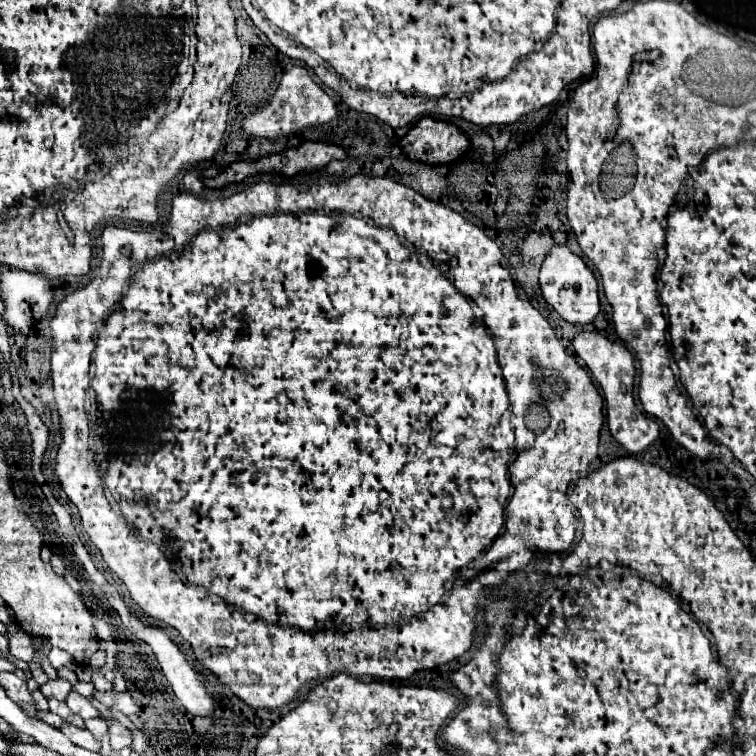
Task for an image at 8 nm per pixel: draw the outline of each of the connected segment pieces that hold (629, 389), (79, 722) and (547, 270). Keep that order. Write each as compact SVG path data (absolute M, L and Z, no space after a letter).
M581 330L573 338L573 348L575 348L577 356L583 358L583 362L591 370L593 378L601 386L601 392L605 398L605 410L607 410L607 426L609 426L609 432L613 434L613 438L621 446L625 446L627 452L631 452L631 454L645 450L659 436L659 426L635 406L635 398L633 398L635 362L633 362L631 352L623 344L601 336L597 330Z
M49 698L49 710L51 710L53 714L59 714L65 722L69 722L69 724L73 724L73 726L79 726L79 728L83 728L83 718L73 716L73 712L67 708L67 704L65 704L65 702L59 702L59 700L55 700L55 698Z
M553 244L545 256L539 276L541 292L547 304L551 304L571 324L591 324L599 314L599 288L593 270L583 262L581 256L573 254L567 244Z

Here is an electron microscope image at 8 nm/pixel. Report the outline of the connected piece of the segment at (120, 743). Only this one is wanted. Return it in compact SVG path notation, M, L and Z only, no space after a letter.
M113 722L111 726L109 726L109 734L111 734L111 748L113 750L121 750L121 748L125 748L125 746L131 746L131 742L133 742L133 732L131 730L127 730L123 724L119 724L119 722Z

